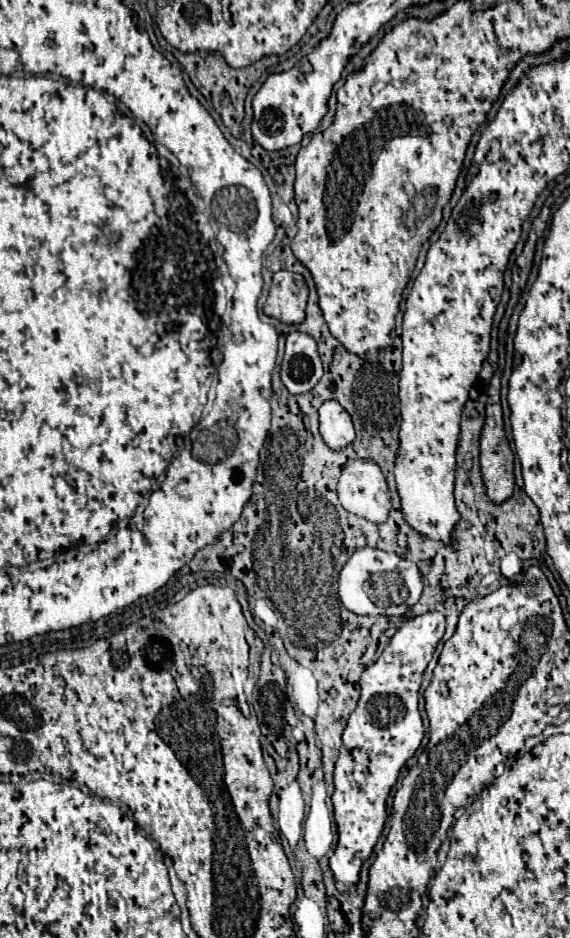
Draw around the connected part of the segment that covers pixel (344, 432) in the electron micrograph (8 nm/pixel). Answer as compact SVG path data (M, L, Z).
M329 400L319 408L319 434L335 452L345 450L355 440L351 416L339 402Z

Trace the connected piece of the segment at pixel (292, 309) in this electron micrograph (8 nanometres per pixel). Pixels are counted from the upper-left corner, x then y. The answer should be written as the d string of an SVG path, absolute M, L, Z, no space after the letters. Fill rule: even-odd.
M281 270L273 274L263 312L271 318L281 320L283 324L301 324L305 320L307 296L309 290L303 276Z

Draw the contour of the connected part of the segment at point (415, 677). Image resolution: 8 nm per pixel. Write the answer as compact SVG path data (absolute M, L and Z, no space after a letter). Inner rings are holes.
M437 610L419 614L407 620L391 638L389 646L381 652L377 662L361 674L361 698L357 708L347 720L343 732L343 746L335 762L335 792L331 796L337 822L337 848L329 858L329 868L335 882L355 886L363 862L371 856L377 838L385 826L385 798L397 782L399 770L409 760L405 752L415 754L423 740L423 724L419 716L419 686L423 672L433 658L433 652L445 632L445 616ZM379 740L379 752L373 754L373 742Z

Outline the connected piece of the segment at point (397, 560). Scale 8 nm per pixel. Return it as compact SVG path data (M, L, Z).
M359 548L349 556L339 572L339 598L341 604L355 614L369 616L401 616L421 598L421 572L415 562L397 556L395 552L385 552L379 548Z

